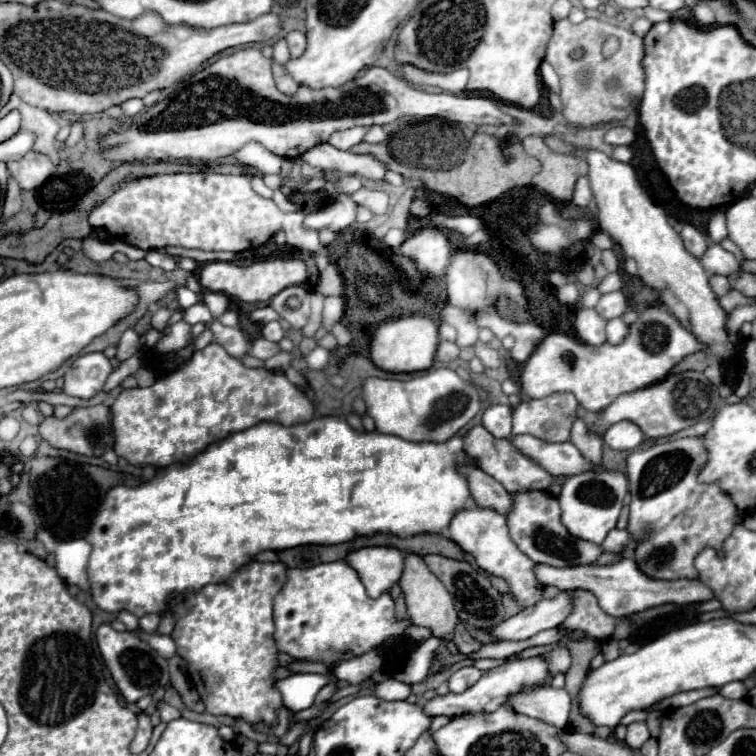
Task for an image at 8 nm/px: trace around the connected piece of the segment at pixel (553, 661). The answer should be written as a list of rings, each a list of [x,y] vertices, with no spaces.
[[[555,646],[555,648],[547,650],[547,652],[543,654],[543,658],[545,658],[545,662],[549,664],[549,670],[551,670],[553,674],[557,674],[557,672],[567,672],[569,666],[571,666],[571,654],[569,654],[569,650],[567,650],[565,646]]]

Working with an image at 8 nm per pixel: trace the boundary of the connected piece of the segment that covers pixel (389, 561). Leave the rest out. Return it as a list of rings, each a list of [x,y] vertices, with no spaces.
[[[383,546],[361,548],[347,556],[347,562],[357,570],[371,598],[379,598],[381,594],[391,592],[393,584],[401,580],[403,560],[403,552]]]

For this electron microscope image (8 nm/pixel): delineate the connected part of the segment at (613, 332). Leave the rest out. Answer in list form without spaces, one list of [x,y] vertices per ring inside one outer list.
[[[613,318],[607,326],[607,342],[609,344],[621,344],[629,332],[629,326],[623,322],[623,318]]]

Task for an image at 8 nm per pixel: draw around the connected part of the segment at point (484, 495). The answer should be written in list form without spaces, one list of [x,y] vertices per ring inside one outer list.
[[[463,466],[461,474],[467,476],[469,480],[469,488],[473,494],[473,500],[477,506],[481,508],[493,508],[499,514],[507,516],[513,508],[513,496],[489,474],[485,474],[483,470],[475,468],[475,466]]]

